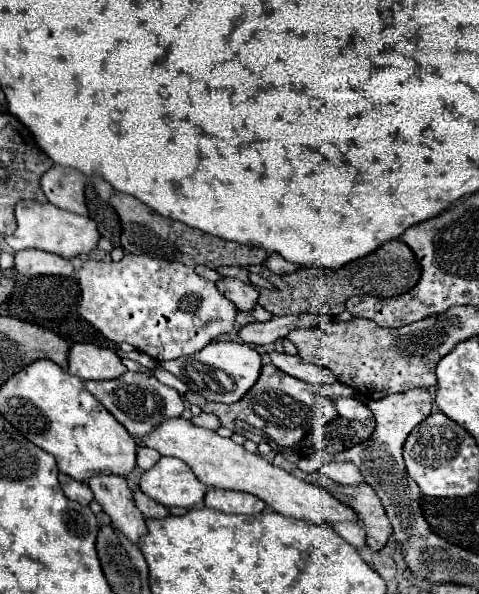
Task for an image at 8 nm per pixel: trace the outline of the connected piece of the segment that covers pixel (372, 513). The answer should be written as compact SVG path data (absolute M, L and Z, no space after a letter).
M294 470L294 476L310 482L310 484L318 484L320 488L324 488L328 494L332 494L334 498L338 498L340 502L344 502L346 506L350 506L360 522L364 524L366 532L368 532L368 546L376 552L382 550L388 542L388 536L392 534L386 510L380 502L380 498L376 496L376 492L372 490L370 484L360 482L354 486L346 486L346 484L338 484L330 478L326 478L322 472L310 472L304 474L300 470Z

